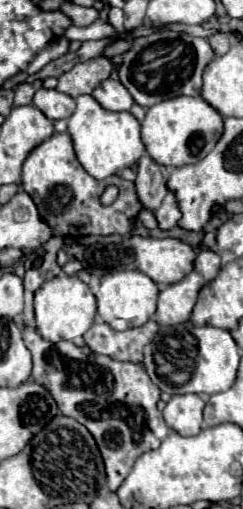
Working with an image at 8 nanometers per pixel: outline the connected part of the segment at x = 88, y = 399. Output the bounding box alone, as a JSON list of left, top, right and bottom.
[22,325,168,491]

